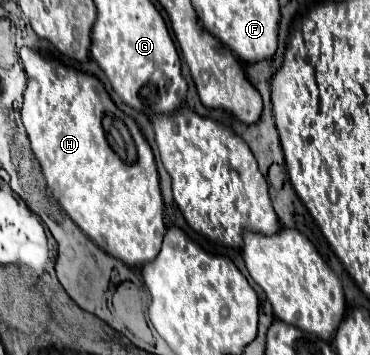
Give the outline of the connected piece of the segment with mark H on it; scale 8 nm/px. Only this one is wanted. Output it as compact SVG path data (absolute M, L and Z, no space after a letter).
M22 48L20 56L28 74L28 86L24 90L24 106L22 106L22 124L28 132L32 150L42 166L52 196L60 202L66 214L78 224L78 228L82 228L82 232L90 240L94 240L104 252L112 254L114 258L122 260L128 266L154 262L167 228L164 226L164 202L160 192L158 170L148 142L142 136L138 162L124 164L112 152L102 128L102 104L98 94L94 92L94 84L98 82L96 80L88 84L80 82L78 76L82 74L78 74L74 68L68 70L64 66L54 66L36 50Z

